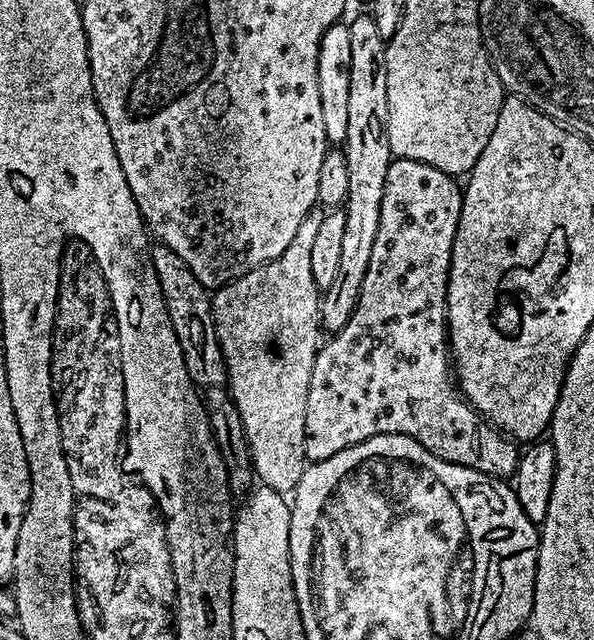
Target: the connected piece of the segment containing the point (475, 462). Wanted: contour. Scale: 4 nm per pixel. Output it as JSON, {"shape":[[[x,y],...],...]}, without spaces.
{"shape":[[[392,158],[389,173],[385,173],[384,197],[381,200],[380,225],[377,228],[377,239],[370,254],[369,267],[361,283],[360,296],[348,323],[340,331],[332,334],[322,344],[313,365],[313,377],[309,377],[309,401],[305,401],[305,453],[312,463],[325,457],[333,457],[333,453],[341,453],[341,449],[357,445],[374,435],[408,435],[416,439],[429,453],[441,457],[441,461],[449,461],[457,465],[465,465],[469,469],[477,469],[496,479],[506,480],[514,476],[521,454],[518,447],[498,427],[491,426],[470,403],[463,397],[453,374],[453,360],[447,342],[447,282],[449,281],[449,265],[453,253],[453,237],[457,233],[457,221],[461,217],[463,204],[463,187],[456,176],[446,175],[441,169],[433,169],[433,165],[425,165],[412,159]]]}

